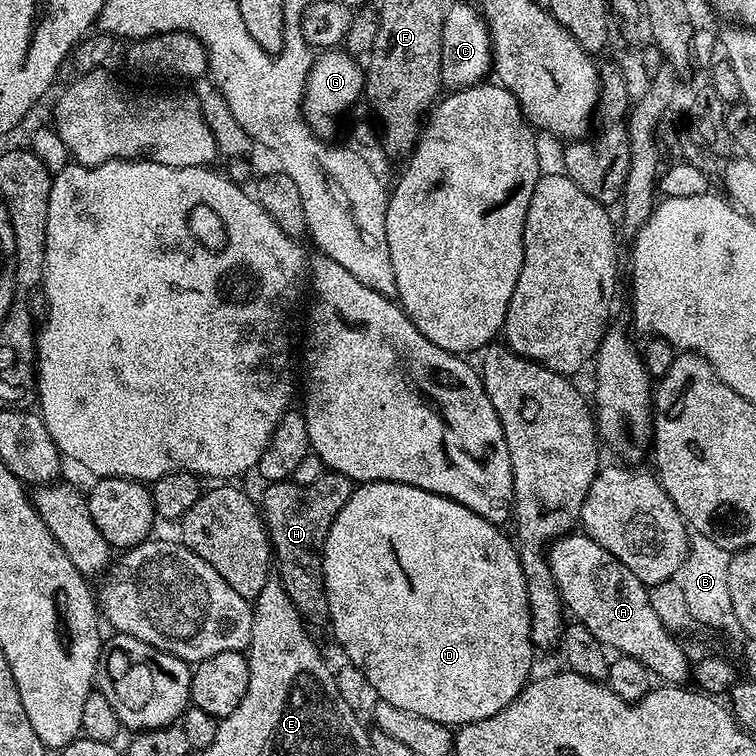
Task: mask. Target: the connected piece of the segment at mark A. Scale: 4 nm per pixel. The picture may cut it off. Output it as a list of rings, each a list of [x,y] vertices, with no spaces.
[[[569,534],[552,541],[546,552],[548,565],[558,582],[565,609],[603,646],[621,656],[638,658],[657,681],[680,686],[689,679],[690,659],[677,637],[662,624],[650,606],[648,588],[614,554],[583,534]]]

